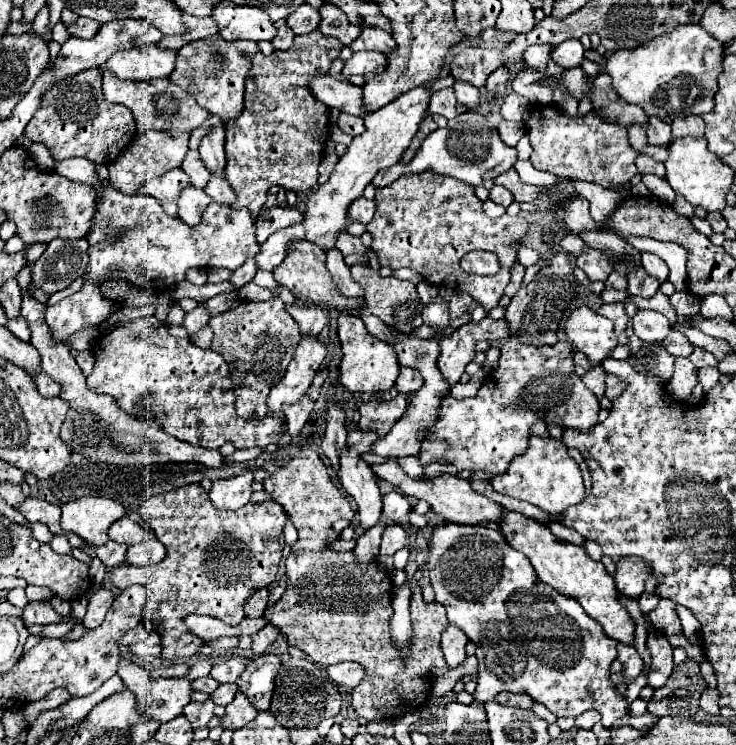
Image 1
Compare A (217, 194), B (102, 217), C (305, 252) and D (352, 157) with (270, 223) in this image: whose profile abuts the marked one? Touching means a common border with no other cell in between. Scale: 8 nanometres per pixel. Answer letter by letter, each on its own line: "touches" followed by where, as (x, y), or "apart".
A: apart
B: touches (255, 233)
C: apart
D: touches (284, 227)

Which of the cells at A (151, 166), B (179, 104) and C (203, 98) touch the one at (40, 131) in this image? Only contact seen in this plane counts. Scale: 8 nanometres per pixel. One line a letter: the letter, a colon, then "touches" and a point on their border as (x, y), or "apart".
A: touches (122, 149)
B: touches (118, 103)
C: apart

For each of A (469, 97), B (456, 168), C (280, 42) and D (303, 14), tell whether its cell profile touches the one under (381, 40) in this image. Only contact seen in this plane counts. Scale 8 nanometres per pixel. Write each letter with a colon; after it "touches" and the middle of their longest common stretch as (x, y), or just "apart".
A: apart
B: apart
C: apart
D: apart

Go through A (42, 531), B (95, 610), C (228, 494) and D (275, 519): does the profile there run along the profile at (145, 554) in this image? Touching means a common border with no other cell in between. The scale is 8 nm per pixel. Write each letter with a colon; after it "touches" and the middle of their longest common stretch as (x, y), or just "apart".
A: apart
B: apart
C: apart
D: touches (156, 563)

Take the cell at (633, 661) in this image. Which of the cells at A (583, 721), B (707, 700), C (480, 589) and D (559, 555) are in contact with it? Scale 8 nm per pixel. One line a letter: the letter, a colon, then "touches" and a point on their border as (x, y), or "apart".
A: apart
B: apart
C: touches (616, 650)
D: touches (626, 644)

